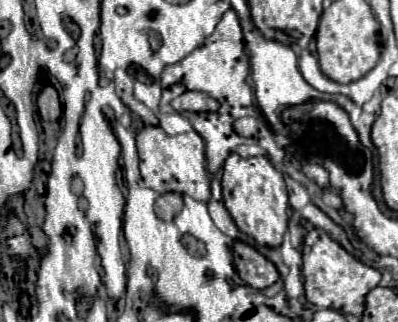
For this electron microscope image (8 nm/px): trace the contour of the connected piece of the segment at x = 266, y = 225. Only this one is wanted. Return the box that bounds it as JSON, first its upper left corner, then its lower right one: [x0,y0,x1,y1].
[222,154,288,248]

